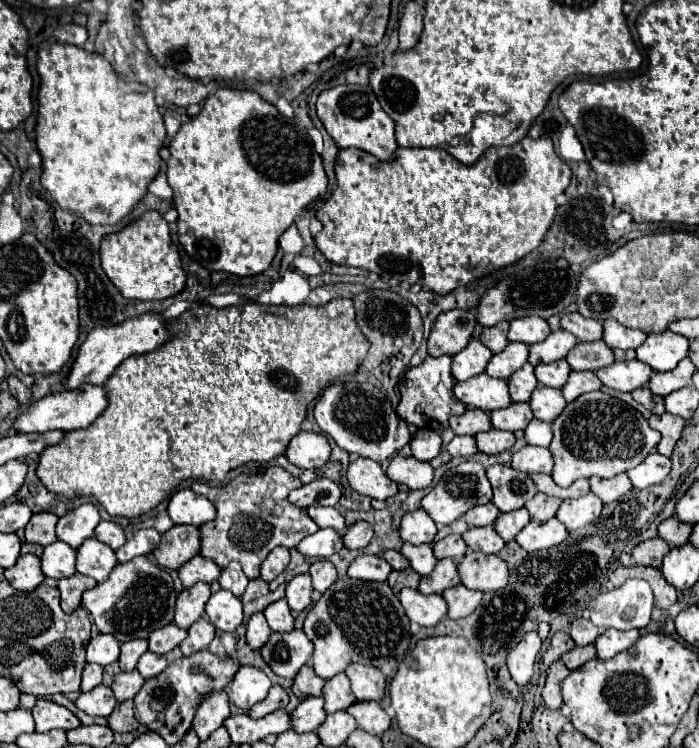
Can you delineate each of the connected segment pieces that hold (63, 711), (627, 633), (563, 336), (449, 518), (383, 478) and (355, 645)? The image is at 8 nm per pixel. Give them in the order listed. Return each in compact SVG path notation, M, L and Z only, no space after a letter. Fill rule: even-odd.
M40 698L36 702L36 706L32 708L34 720L36 720L36 730L38 732L48 732L54 728L62 728L62 730L72 730L80 726L80 720L64 706L54 704L50 700Z
M606 630L596 638L596 654L602 660L616 656L640 638L638 630Z
M558 330L558 332L552 332L546 340L542 342L536 342L530 346L530 358L528 362L532 366L538 366L538 364L548 364L548 362L556 362L560 358L566 358L566 354L578 344L576 338L572 338L572 334L568 334L566 330Z
M468 460L468 462L462 462L444 474L440 484L436 484L422 498L422 508L432 516L432 520L438 526L448 526L448 524L456 522L458 518L462 518L470 508L480 506L480 504L488 504L490 500L492 500L492 488L490 488L490 482L486 478L484 466L474 462L474 460Z
M358 458L354 462L350 462L348 466L348 482L350 486L360 492L366 494L370 498L376 500L388 500L394 494L398 494L398 486L386 476L386 472L382 470L382 466L374 460L366 460L366 458Z
M352 578L334 582L310 608L304 624L306 636L314 642L312 666L324 680L344 672L352 662L380 668L390 658L402 662L410 652L410 620L400 606L400 598L386 582Z

